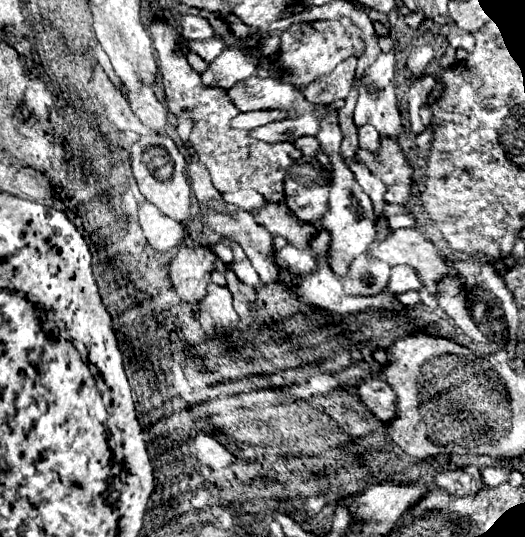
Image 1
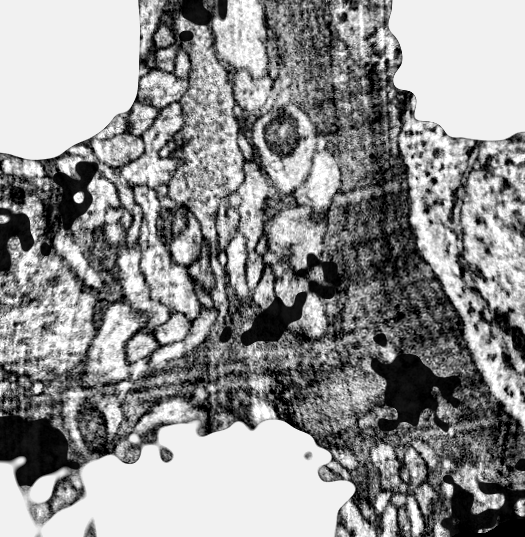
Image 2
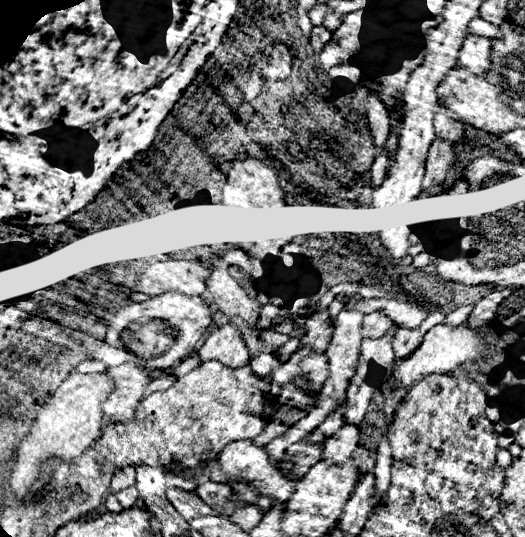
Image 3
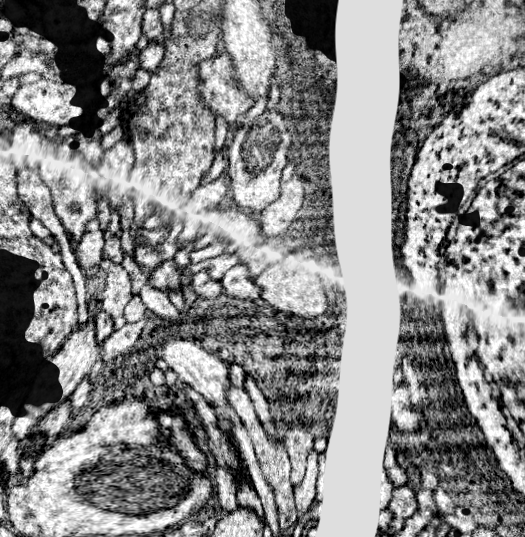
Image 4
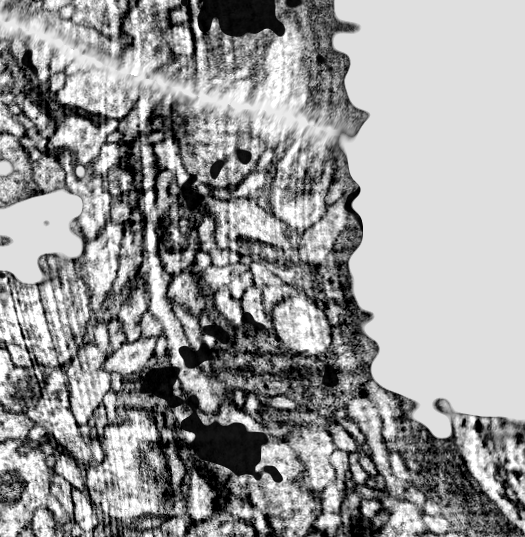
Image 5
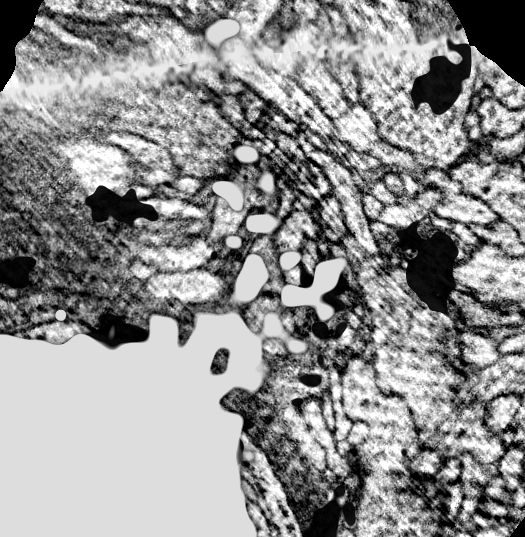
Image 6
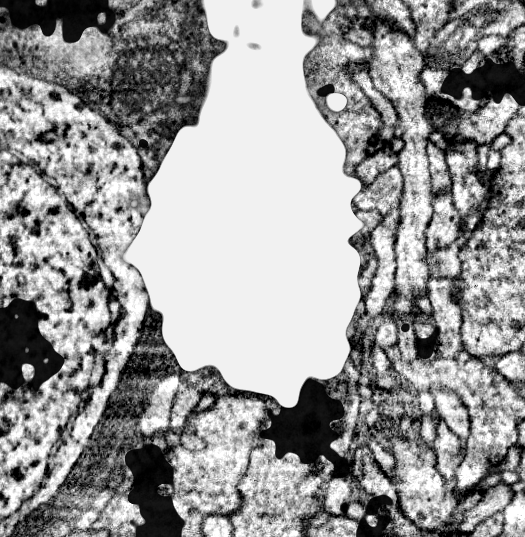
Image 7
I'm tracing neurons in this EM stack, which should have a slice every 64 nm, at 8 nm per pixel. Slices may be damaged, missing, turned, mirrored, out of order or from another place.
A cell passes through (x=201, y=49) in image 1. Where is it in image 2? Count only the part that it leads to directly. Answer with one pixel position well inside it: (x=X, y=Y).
(x=166, y=58)

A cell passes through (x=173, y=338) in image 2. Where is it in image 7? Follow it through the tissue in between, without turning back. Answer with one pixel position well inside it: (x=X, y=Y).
(x=385, y=335)

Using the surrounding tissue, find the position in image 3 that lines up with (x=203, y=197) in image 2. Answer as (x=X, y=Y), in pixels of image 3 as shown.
(x=249, y=387)

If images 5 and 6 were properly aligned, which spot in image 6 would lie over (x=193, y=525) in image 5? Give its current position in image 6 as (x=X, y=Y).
(x=500, y=363)

